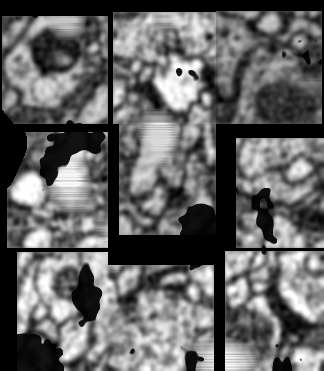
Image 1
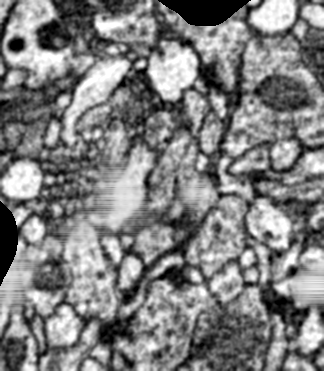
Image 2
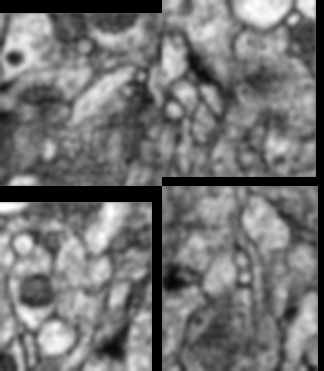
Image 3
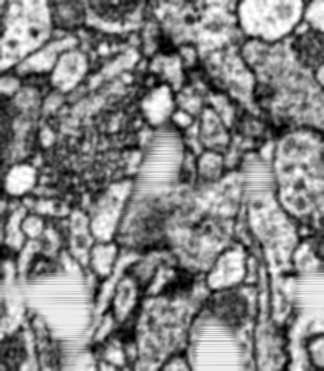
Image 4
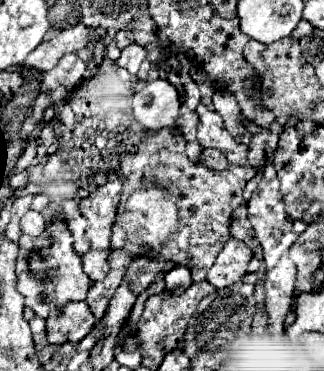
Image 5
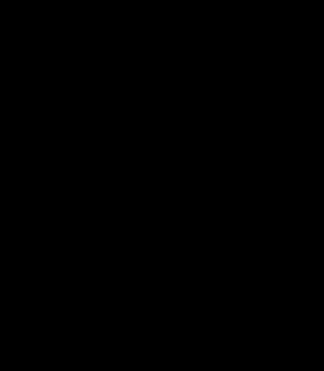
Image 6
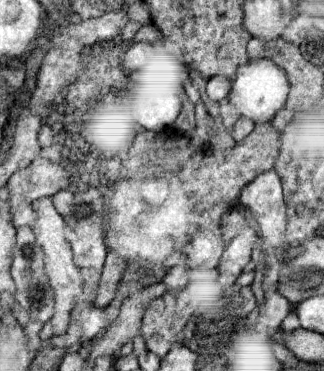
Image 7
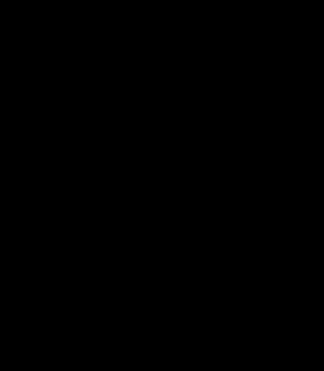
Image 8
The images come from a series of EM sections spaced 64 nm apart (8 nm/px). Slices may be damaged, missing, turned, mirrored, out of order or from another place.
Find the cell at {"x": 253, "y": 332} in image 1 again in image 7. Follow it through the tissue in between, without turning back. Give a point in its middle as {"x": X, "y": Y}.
{"x": 214, "y": 331}

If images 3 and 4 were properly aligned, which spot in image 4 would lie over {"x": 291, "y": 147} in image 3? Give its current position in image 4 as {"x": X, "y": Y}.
{"x": 299, "y": 156}

